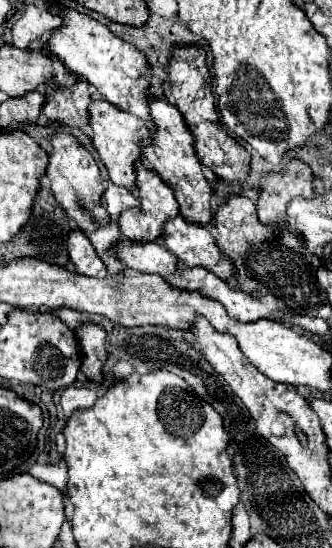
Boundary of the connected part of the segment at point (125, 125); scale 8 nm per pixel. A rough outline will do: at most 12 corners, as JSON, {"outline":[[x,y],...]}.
{"outline":[[90,104],[94,148],[116,186],[136,190],[134,162],[152,142],[144,120]]}

